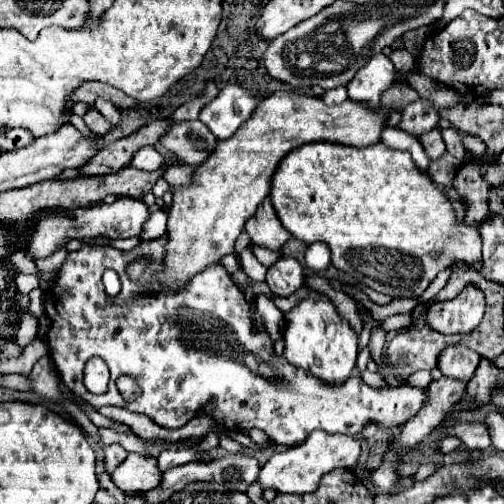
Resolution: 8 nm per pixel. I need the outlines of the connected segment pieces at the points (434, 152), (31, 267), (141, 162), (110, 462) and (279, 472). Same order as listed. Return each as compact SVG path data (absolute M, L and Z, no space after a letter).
M433 128L431 132L421 134L419 136L419 142L423 144L423 148L425 148L425 152L427 152L427 156L431 160L437 160L439 156L445 154L445 144L443 144L443 138L441 138L439 128Z
M16 251L8 257L9 262L16 270L23 274L37 274L38 269L35 260L27 256L24 251Z
M145 146L141 148L135 156L133 156L133 162L131 162L135 168L141 168L141 170L147 170L147 172L153 172L153 170L159 170L165 166L165 158L153 148L153 146Z
M113 444L113 446L107 446L107 450L103 450L103 458L105 458L103 462L105 462L107 474L113 474L113 470L127 458L127 452L121 446Z
M315 430L303 444L285 448L269 458L267 464L261 466L257 476L257 484L263 490L275 490L277 494L307 494L313 492L319 480L335 468L351 468L361 456L361 444L343 434L327 434L323 430Z

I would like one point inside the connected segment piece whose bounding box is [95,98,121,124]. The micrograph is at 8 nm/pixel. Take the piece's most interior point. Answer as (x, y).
(105, 107)

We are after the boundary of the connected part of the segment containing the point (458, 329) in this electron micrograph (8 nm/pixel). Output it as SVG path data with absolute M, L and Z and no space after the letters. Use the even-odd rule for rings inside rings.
M467 286L455 300L437 302L427 312L427 320L433 330L441 334L467 334L483 318L485 300L483 292L475 286Z

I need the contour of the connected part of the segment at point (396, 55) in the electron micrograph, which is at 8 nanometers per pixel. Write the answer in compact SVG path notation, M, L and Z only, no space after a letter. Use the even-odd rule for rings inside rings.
M405 49L395 50L389 58L391 58L391 62L395 64L397 70L410 71L414 68L415 61L412 60L412 56Z

